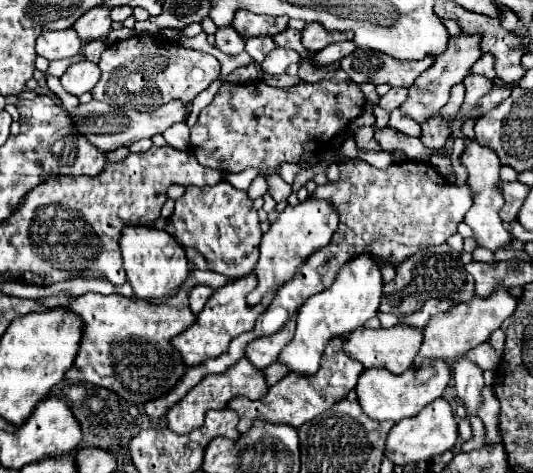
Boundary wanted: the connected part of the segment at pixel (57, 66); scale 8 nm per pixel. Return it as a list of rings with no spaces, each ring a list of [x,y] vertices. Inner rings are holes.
[[[75,56],[72,58],[53,61],[49,64],[48,75],[61,77],[61,75],[66,71],[69,65],[73,63],[77,63],[79,61],[85,61],[85,60],[86,58],[83,56]]]

